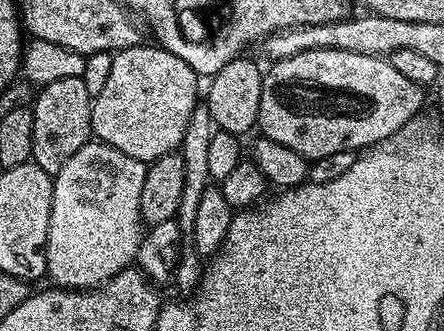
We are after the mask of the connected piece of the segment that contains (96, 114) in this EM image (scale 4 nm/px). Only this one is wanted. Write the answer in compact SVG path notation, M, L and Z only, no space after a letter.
M156 44L129 46L113 54L111 73L103 92L93 100L91 112L92 137L106 142L111 148L146 164L172 154L181 145L193 109L199 104L197 98L199 76L179 56L167 52Z

